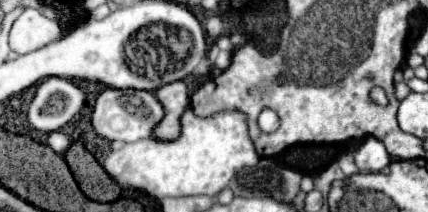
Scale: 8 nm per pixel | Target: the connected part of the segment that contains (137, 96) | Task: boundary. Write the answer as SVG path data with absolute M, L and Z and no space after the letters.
M106 87L96 99L96 105L92 111L92 127L104 139L110 139L110 141L118 139L118 141L132 143L132 141L150 137L154 127L162 121L162 117L164 117L164 107L160 105L160 101L152 91Z

